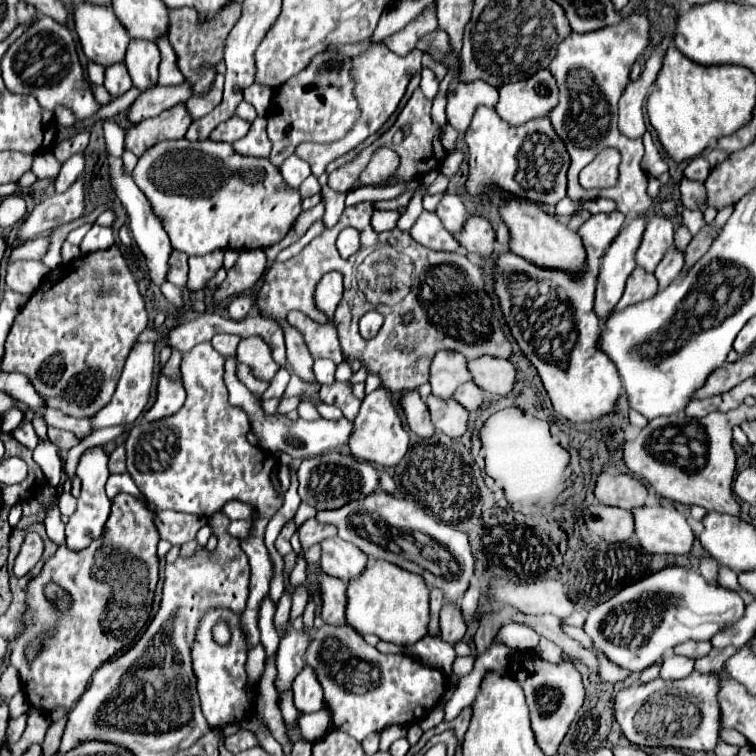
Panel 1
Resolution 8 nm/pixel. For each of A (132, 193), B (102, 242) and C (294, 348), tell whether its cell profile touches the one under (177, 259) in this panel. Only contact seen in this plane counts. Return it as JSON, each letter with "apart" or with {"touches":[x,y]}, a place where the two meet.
{"A":{"touches":[167,264]},"B":"apart","C":"apart"}

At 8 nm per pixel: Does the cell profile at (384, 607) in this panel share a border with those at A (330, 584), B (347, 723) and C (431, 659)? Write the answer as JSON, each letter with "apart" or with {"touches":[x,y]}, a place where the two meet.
{"A":{"touches":[345,603]},"B":{"touches":[354,629]},"C":{"touches":[417,641]}}

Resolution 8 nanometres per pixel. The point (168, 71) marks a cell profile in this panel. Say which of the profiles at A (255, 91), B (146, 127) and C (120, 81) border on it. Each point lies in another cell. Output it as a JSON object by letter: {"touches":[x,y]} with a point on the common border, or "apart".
{"A":"apart","B":"apart","C":"apart"}

